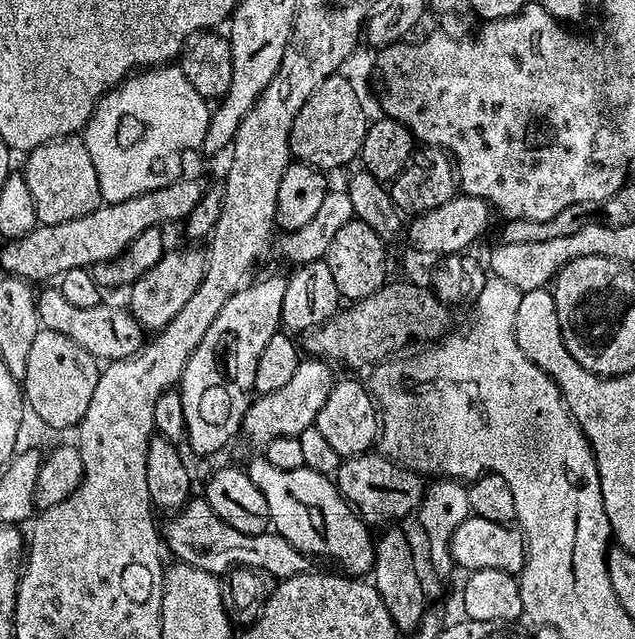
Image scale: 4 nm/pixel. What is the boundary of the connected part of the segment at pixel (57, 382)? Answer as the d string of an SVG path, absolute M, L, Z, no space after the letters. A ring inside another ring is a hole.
M39 329L36 340L32 340L32 349L28 351L26 375L20 379L29 413L54 430L77 427L88 412L88 404L92 404L99 373L99 359L80 348L76 340L60 336L60 332Z

